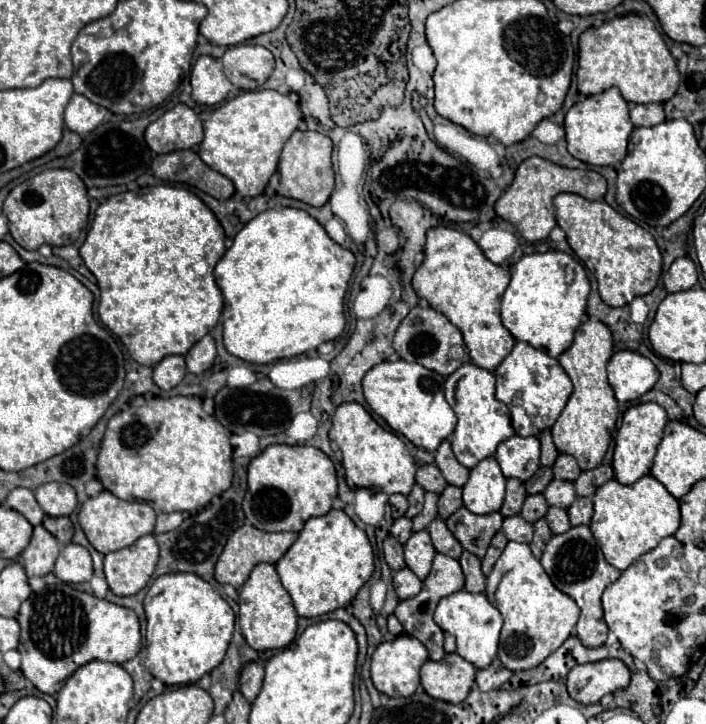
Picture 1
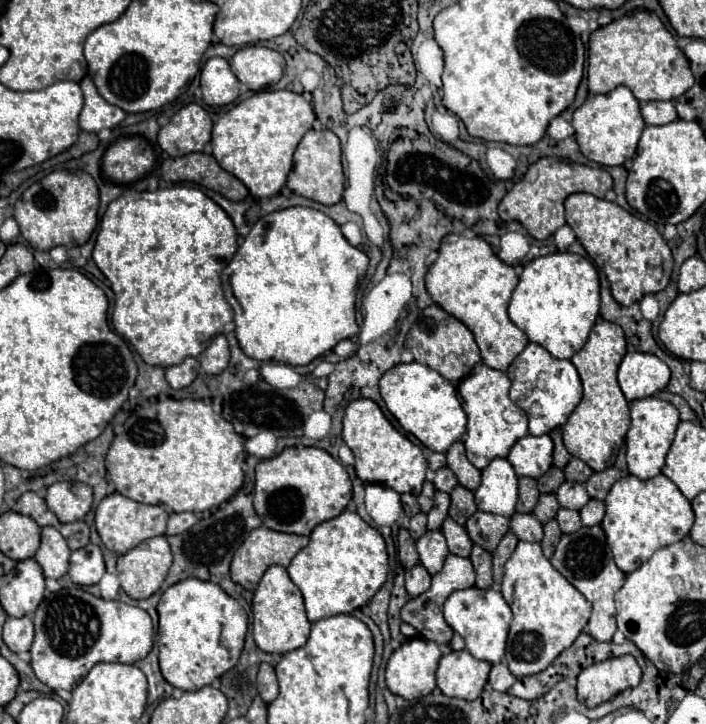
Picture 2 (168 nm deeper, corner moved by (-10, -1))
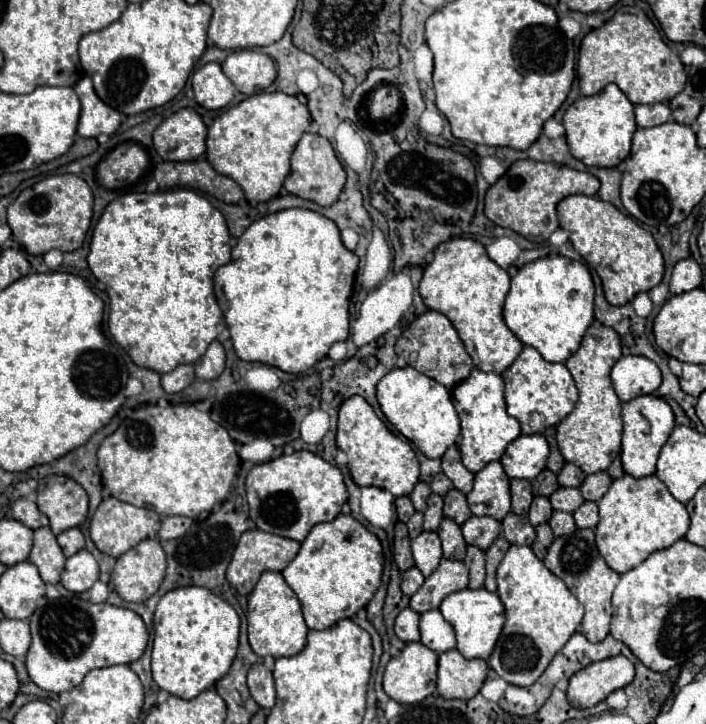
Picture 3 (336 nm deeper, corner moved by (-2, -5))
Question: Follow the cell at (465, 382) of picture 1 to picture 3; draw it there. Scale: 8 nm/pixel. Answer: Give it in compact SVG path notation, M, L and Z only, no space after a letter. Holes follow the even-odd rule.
M472 369L470 377L454 387L452 397L454 407L462 421L462 439L460 439L462 463L468 471L478 473L490 461L500 461L508 443L520 435L520 423L506 413L504 381L498 373L484 373L480 369Z

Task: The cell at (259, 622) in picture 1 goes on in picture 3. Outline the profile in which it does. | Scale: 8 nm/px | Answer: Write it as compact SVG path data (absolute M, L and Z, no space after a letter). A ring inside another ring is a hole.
M276 571L262 573L254 591L248 599L248 641L256 655L266 657L292 657L306 647L308 627L302 615L300 601L296 593L288 587L284 577Z

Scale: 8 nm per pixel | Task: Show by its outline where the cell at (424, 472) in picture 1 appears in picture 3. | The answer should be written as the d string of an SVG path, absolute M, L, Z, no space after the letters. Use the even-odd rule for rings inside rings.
M438 473L438 475L432 479L430 487L432 487L432 493L436 493L436 495L446 495L446 493L452 489L452 481L450 481L444 473Z

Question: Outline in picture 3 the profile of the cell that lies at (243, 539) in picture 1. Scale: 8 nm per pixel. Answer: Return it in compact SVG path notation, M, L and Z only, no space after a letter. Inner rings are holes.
M254 529L254 531L246 531L234 553L232 553L232 561L228 565L228 573L226 573L226 579L236 587L236 591L240 595L248 595L256 581L260 579L260 575L264 571L282 571L298 553L300 549L300 543L294 541L294 539L286 539L286 537L280 537L280 535L272 535L272 533L264 533L260 529Z

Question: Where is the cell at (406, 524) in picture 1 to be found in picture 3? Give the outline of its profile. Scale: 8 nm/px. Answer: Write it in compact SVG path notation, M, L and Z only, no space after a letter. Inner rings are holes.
M416 511L410 519L408 519L408 533L410 533L410 539L414 539L414 537L418 537L420 533L422 533L422 519L424 519L424 515L420 513L420 511Z

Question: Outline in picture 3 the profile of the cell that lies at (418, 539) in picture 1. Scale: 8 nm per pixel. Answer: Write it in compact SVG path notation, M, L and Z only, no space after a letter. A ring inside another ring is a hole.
M424 531L416 539L412 539L412 553L414 553L416 567L422 571L424 577L428 577L442 559L442 547L440 547L438 533Z

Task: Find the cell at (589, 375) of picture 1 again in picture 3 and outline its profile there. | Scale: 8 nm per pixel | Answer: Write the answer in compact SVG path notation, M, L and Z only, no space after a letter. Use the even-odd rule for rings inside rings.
M594 321L582 339L580 349L566 361L568 371L572 373L580 399L574 411L556 427L558 429L558 447L566 461L578 465L584 473L606 471L612 459L620 453L622 439L622 407L620 399L612 389L610 369L622 357L622 343L618 333L612 327L606 327Z

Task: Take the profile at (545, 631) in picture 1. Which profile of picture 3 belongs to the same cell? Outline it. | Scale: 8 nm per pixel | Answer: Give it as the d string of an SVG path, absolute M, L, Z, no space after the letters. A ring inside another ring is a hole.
M510 545L498 565L498 595L506 607L506 625L488 659L488 665L510 685L528 687L548 667L552 657L566 645L584 617L584 607L568 591L564 581L550 573L528 545ZM532 627L532 631L530 631ZM504 659L510 659L508 667Z

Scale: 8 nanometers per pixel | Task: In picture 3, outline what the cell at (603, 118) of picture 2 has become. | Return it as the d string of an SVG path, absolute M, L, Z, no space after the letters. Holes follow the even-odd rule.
M610 83L592 97L576 99L564 113L564 127L570 153L576 159L588 167L616 167L630 154L630 141L636 131L634 105L618 85Z

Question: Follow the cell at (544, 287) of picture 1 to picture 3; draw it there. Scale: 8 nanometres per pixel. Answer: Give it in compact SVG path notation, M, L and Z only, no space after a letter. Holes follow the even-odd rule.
M562 255L526 263L512 277L504 321L524 345L538 349L546 361L564 363L578 349L584 331L594 321L594 283L588 267Z

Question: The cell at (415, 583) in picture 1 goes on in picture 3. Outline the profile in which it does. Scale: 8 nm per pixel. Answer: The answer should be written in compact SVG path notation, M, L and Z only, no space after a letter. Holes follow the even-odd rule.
M412 567L412 569L408 569L408 571L402 573L402 591L408 597L412 597L420 589L422 583L424 583L424 575L416 567Z

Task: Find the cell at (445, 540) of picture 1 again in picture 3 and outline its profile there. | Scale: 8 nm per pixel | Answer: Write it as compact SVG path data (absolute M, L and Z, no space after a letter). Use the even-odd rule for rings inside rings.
M444 519L438 527L438 535L442 541L442 551L446 559L462 561L466 555L466 541L462 537L460 525L454 519Z

